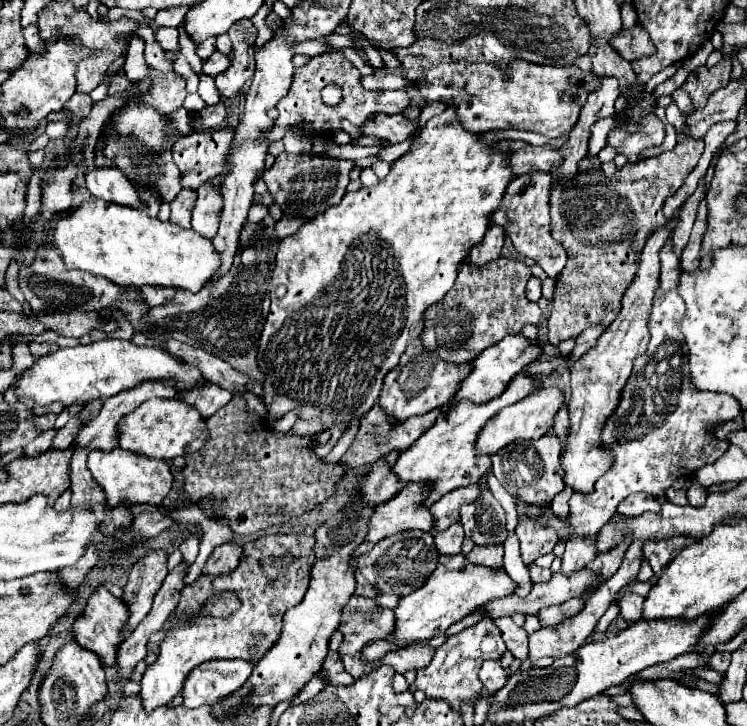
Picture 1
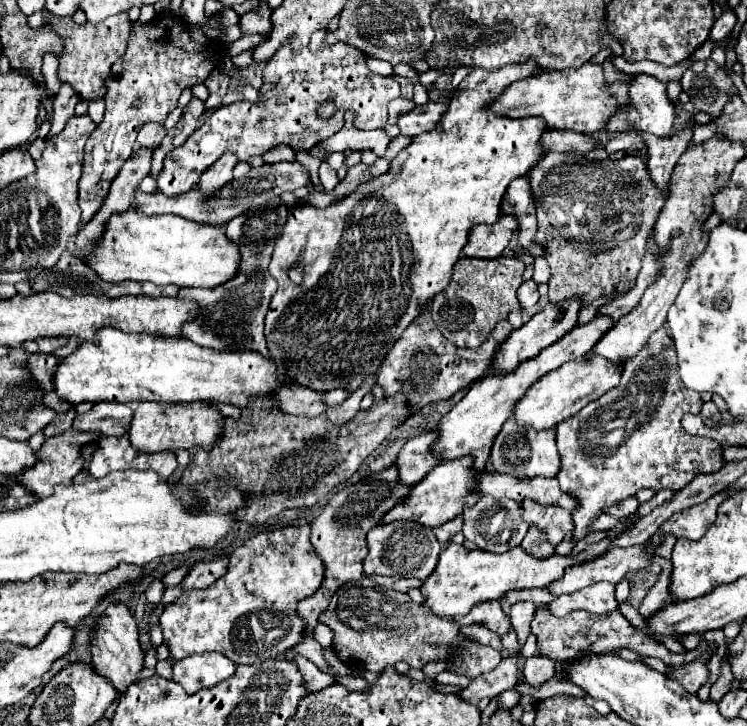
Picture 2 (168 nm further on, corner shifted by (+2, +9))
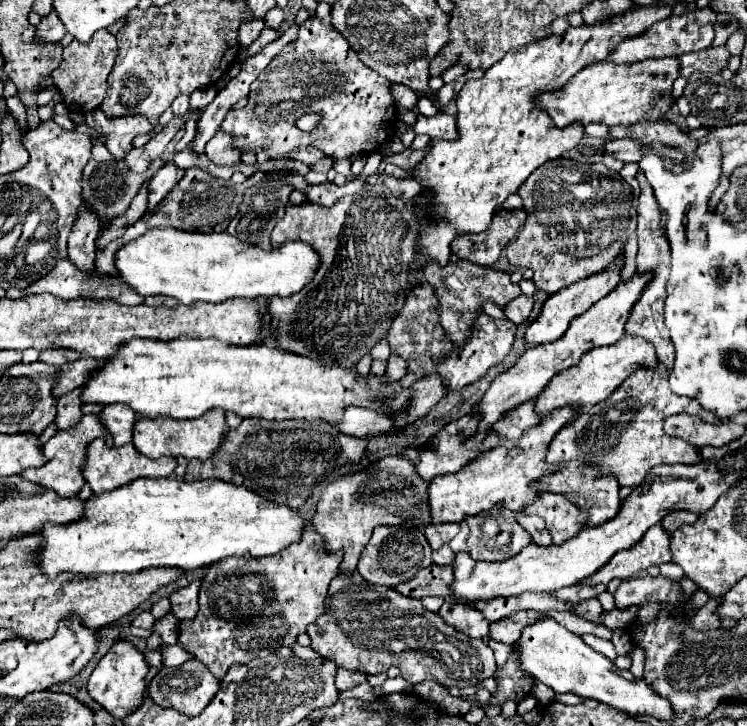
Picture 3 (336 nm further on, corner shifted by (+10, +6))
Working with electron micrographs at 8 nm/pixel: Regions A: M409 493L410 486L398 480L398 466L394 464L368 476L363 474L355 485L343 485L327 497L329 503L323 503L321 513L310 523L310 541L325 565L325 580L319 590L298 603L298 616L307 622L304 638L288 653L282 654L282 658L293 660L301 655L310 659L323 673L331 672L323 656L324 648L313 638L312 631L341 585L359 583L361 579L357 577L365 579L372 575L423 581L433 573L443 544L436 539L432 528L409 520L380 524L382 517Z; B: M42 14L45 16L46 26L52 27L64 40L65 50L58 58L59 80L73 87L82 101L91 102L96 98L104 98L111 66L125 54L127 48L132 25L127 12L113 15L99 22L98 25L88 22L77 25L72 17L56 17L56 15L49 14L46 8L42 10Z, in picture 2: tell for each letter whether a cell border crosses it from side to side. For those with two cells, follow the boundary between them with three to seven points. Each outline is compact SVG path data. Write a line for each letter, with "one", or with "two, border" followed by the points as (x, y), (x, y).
A: two, border (379, 524), (377, 523), (365, 537), (367, 552), (362, 561), (365, 576)
B: one

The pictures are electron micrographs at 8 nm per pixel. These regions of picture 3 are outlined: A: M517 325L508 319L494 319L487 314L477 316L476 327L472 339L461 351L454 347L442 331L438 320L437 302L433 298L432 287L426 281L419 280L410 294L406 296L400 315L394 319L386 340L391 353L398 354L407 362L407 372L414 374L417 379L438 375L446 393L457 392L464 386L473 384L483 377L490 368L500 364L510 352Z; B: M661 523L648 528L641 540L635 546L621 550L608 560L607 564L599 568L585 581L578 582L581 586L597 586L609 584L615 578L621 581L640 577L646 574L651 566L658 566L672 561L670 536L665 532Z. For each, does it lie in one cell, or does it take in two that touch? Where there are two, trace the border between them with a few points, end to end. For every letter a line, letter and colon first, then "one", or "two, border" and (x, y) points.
A: one
B: one

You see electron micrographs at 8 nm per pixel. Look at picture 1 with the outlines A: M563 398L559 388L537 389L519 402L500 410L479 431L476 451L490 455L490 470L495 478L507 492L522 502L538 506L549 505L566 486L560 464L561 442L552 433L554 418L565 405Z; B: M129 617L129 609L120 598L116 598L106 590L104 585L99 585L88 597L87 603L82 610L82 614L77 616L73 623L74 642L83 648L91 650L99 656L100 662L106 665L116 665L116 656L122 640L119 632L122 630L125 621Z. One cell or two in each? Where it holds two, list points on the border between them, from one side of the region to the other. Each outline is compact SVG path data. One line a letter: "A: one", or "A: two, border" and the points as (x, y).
A: two, border (551, 431), (537, 439), (515, 440), (490, 455)
B: one

